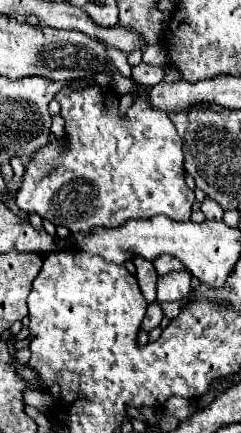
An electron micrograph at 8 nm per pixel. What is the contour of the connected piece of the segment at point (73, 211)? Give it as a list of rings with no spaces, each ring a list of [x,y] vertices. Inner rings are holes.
[[[92,85],[84,91],[62,89],[56,95],[66,121],[66,139],[70,149],[60,153],[56,143],[48,143],[28,163],[22,187],[16,193],[16,205],[26,213],[36,213],[52,225],[62,225],[70,233],[90,233],[98,227],[116,229],[130,219],[150,219],[152,215],[168,215],[174,221],[188,221],[192,205],[196,203],[194,191],[188,189],[184,177],[182,141],[174,123],[162,111],[150,111],[142,99],[132,103],[126,117],[118,115],[118,99],[112,91]]]

